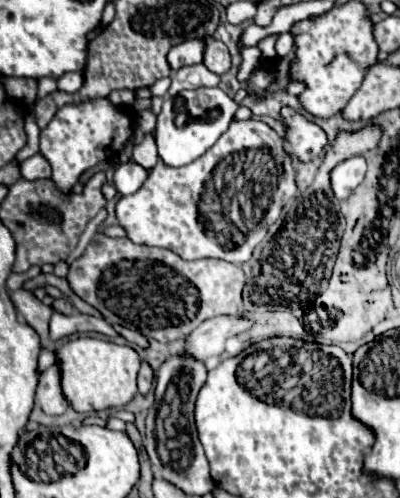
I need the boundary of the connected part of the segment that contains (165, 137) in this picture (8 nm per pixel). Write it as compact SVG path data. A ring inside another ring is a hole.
M199 87L199 89L189 89L183 91L183 95L187 99L191 99L191 111L197 111L197 117L191 117L189 121L185 121L183 125L177 125L177 113L175 113L175 99L169 97L163 103L161 113L157 115L157 151L159 157L171 165L171 167L181 167L187 165L195 159L199 159L209 147L215 145L215 141L221 137L221 133L229 127L235 111L239 109L239 105L227 95L223 93L219 87Z

